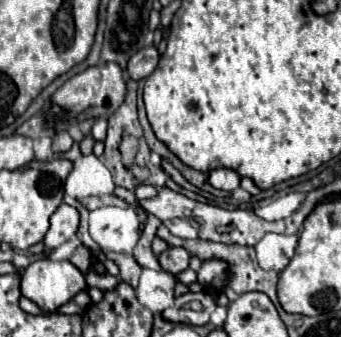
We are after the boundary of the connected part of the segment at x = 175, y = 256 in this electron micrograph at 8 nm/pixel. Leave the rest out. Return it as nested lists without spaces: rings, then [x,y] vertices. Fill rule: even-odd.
[[[167,248],[163,254],[159,254],[159,264],[163,270],[177,276],[189,268],[189,258],[191,254],[185,248]]]

